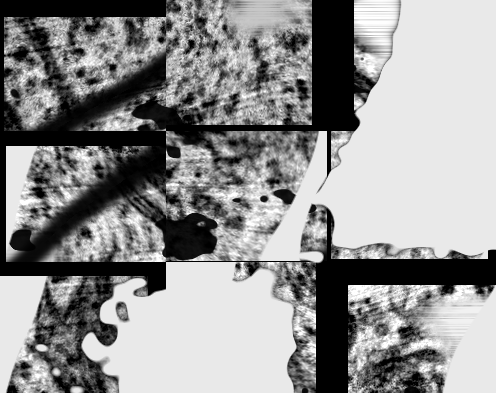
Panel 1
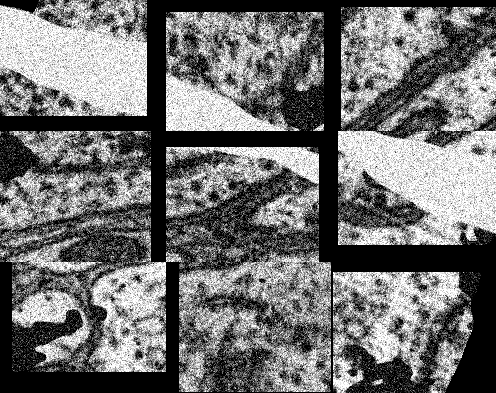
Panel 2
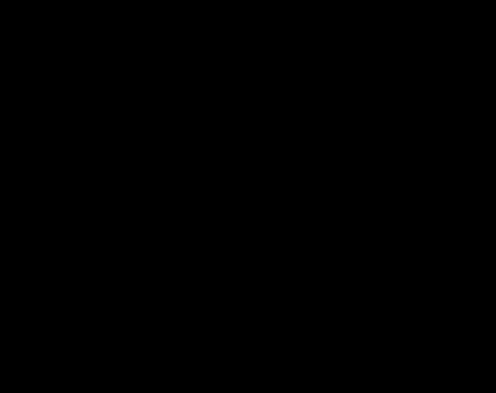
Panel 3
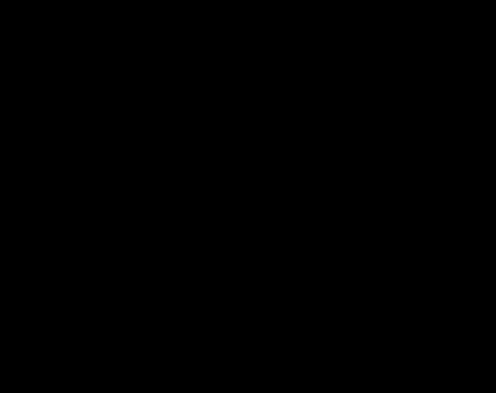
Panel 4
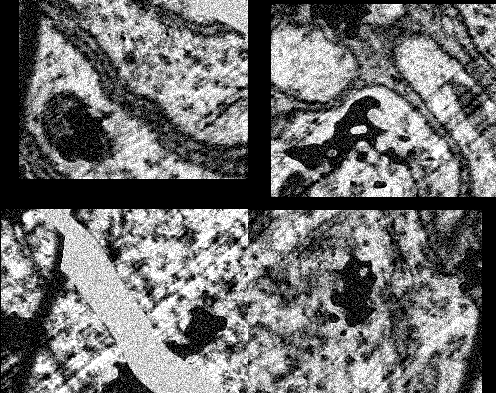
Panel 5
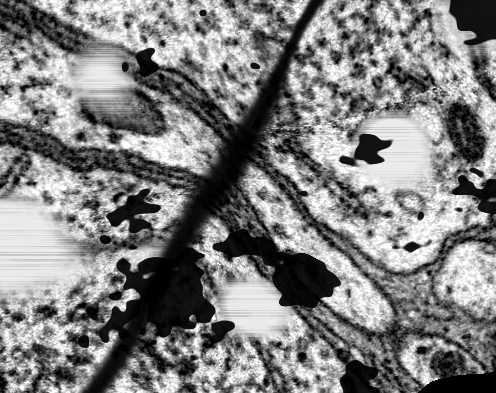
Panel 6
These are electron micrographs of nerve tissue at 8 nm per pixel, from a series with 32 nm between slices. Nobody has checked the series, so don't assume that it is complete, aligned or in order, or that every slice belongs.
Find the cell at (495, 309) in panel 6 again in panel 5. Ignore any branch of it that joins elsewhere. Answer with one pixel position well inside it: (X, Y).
(309, 68)

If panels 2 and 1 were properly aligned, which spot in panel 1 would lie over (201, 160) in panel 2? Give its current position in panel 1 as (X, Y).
(49, 53)

